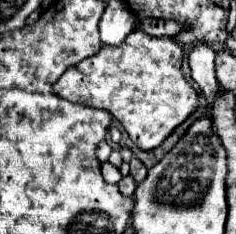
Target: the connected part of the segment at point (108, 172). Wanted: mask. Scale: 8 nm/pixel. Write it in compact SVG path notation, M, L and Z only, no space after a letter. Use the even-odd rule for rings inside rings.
M105 162L101 165L101 171L103 171L103 178L107 183L114 184L121 180L122 175L119 173L119 169L109 162Z

